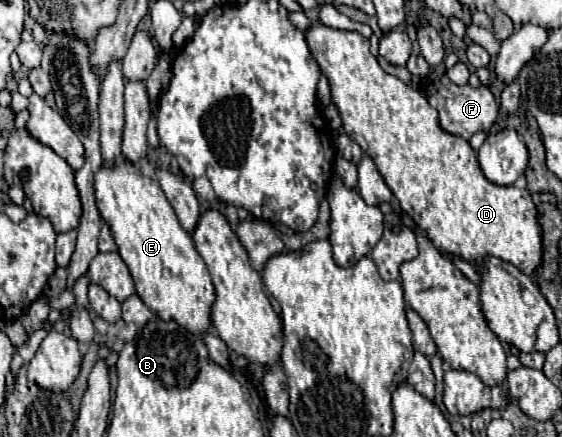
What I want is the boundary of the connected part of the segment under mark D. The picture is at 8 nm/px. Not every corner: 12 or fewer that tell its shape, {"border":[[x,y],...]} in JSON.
{"border":[[314,22],[344,134],[440,252],[532,276],[530,192],[486,180],[360,32]]}

